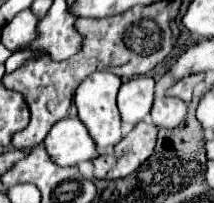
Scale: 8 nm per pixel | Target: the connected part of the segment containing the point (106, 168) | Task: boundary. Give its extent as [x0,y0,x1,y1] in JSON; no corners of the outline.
[93,122,159,180]

